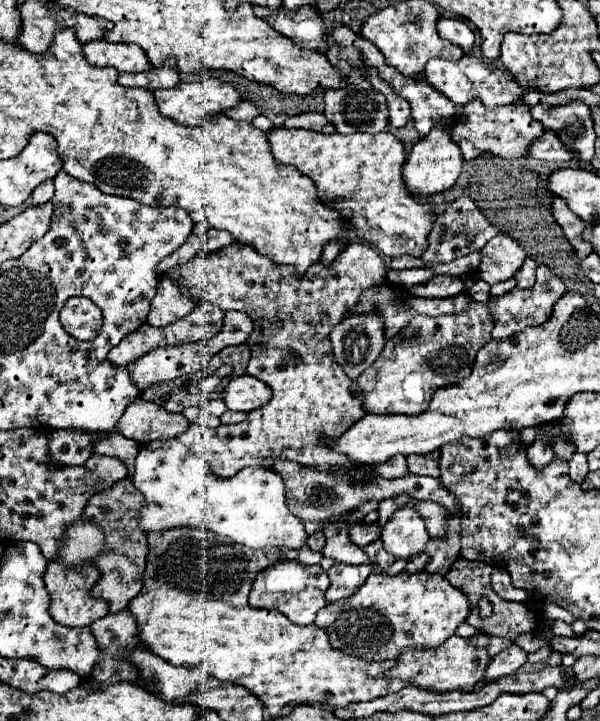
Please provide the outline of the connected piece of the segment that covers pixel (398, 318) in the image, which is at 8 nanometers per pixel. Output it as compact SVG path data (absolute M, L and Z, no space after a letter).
M381 281L365 297L361 297L357 309L369 309L369 305L381 305L381 313L385 313L385 337L393 337L399 329L403 329L413 315L441 315L441 313L457 313L465 307L469 297L461 293L461 297L451 297L449 301L429 301L417 299L401 287L395 287L387 281Z

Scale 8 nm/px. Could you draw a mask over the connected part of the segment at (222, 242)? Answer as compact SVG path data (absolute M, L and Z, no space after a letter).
M209 227L207 231L207 239L205 239L205 245L203 245L203 251L219 251L223 247L227 247L229 243L233 243L233 237L221 229L213 229Z

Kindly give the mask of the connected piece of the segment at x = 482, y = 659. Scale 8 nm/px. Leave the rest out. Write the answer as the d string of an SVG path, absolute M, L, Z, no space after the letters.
M453 635L445 643L441 643L435 649L405 649L397 657L397 665L385 671L385 679L401 679L407 681L409 685L415 685L425 691L437 691L437 693L447 693L447 691L471 691L477 681L481 681L481 673L485 671L485 665L489 663L489 655L485 649L477 649L469 645L467 639Z

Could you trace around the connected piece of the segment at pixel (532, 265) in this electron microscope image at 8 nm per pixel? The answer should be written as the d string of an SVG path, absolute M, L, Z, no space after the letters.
M527 257L525 263L521 265L521 269L515 273L515 281L517 281L517 287L521 289L527 289L527 287L533 287L533 281L535 281L535 269L537 269L537 263Z

